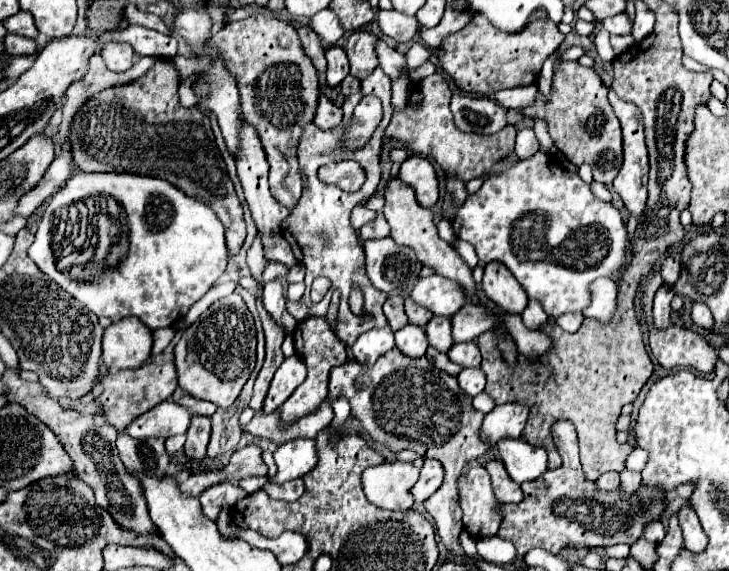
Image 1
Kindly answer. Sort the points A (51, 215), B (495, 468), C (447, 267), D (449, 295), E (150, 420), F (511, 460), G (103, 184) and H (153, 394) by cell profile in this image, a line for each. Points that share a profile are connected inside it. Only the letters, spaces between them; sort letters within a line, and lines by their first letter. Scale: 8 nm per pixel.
A G
B
C
D
E
F
H

